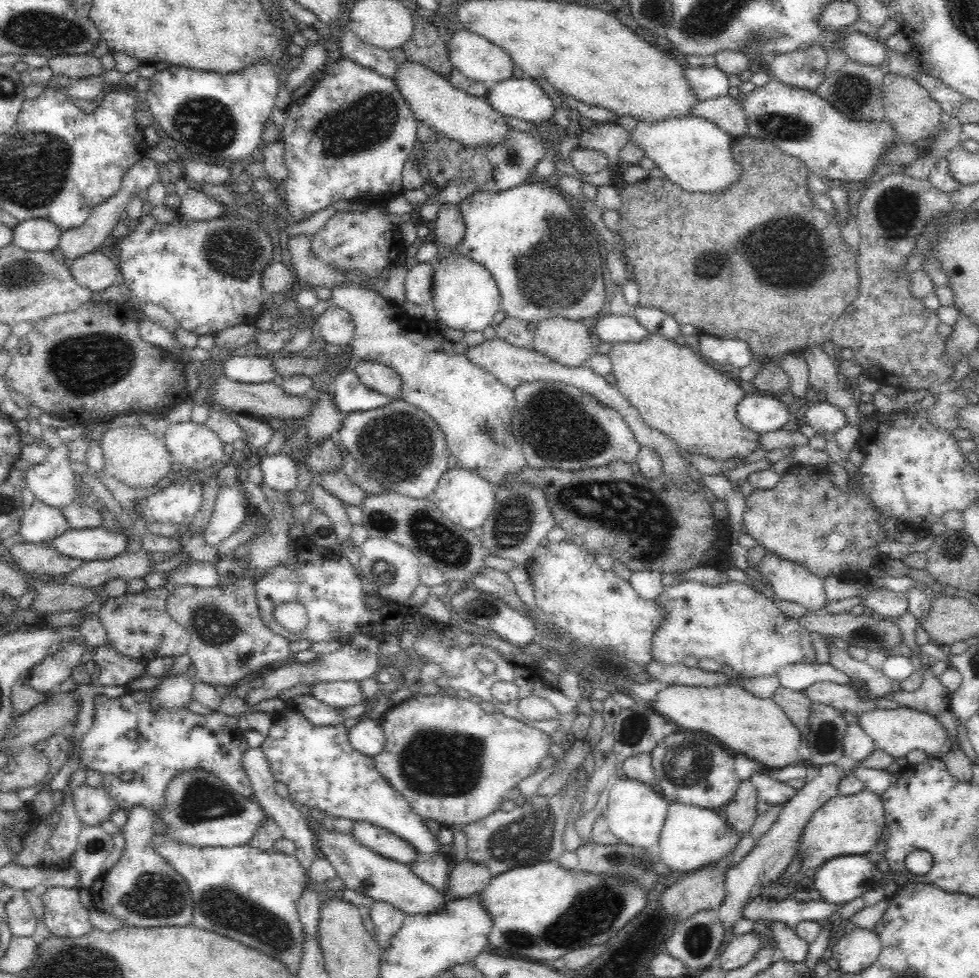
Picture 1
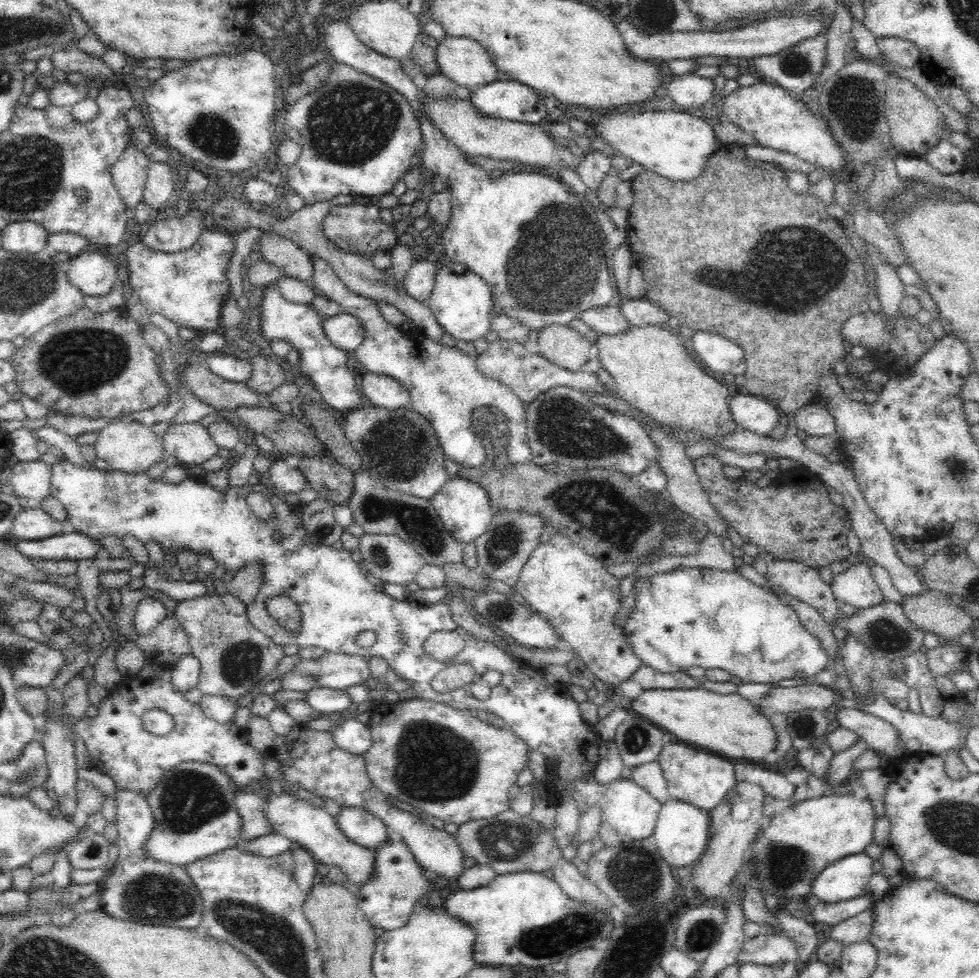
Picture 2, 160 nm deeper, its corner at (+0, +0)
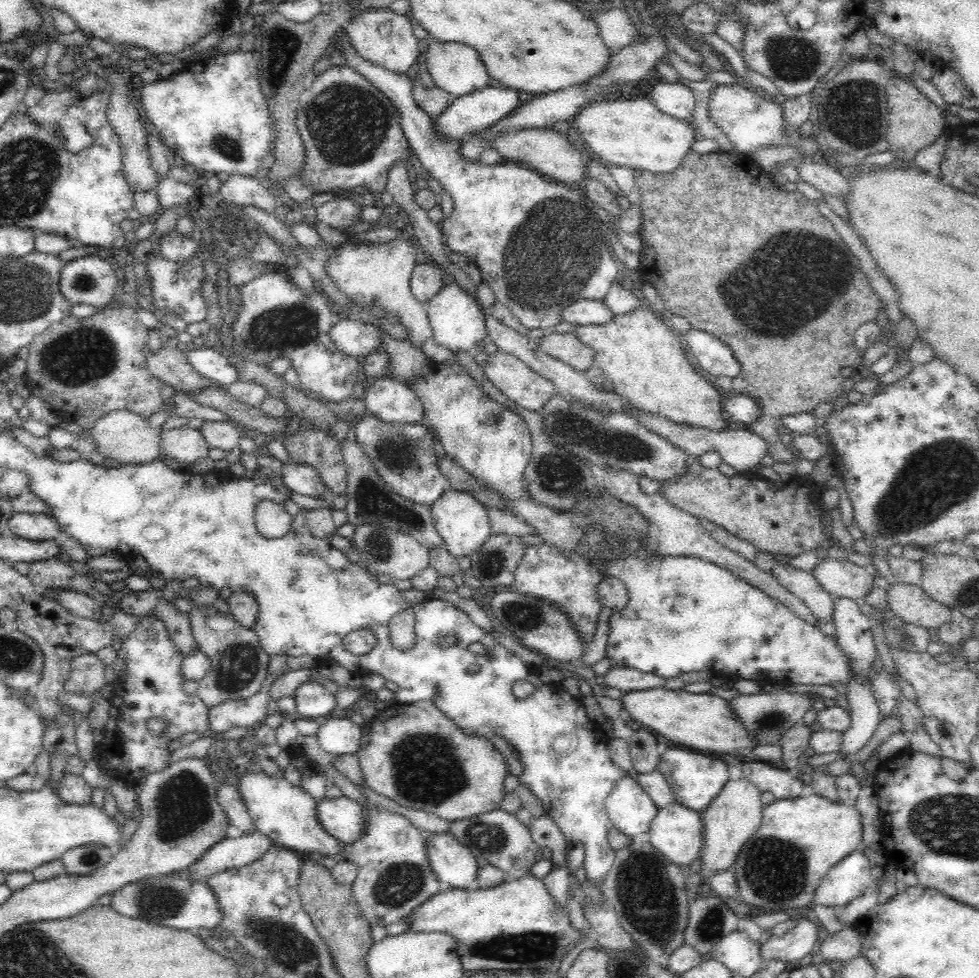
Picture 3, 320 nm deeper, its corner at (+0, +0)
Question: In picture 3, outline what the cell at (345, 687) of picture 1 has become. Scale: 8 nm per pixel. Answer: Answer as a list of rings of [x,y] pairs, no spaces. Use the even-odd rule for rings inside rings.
[[[310,680],[293,693],[295,714],[298,718],[322,720],[328,718],[336,707],[336,697],[319,683]]]

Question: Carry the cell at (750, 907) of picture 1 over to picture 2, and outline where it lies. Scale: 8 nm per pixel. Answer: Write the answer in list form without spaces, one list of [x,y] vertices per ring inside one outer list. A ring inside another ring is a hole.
[[[866,894],[842,902],[820,902],[813,907],[811,912],[817,922],[836,926],[836,924],[840,924],[840,922],[844,922],[848,918],[862,914],[872,906],[874,906],[874,900],[870,894]]]

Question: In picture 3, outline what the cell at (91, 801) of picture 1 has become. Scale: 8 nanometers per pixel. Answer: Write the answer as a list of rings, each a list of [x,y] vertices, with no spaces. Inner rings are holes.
[[[64,772],[59,781],[54,782],[50,779],[40,782],[36,780],[36,783],[38,787],[52,785],[50,788],[52,788],[64,802],[70,804],[90,804],[92,800],[90,795],[92,794],[93,787],[89,783],[86,783],[86,780],[81,774]]]

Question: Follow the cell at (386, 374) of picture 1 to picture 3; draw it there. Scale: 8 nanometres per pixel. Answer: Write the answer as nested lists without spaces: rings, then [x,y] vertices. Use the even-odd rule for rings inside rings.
[[[380,377],[366,390],[365,408],[370,415],[386,423],[425,423],[422,402],[400,381]]]

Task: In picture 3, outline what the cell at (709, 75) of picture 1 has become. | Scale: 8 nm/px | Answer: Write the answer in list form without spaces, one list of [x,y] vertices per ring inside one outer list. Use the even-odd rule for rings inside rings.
[[[663,81],[653,89],[650,100],[660,112],[682,121],[692,119],[696,100],[688,87]]]

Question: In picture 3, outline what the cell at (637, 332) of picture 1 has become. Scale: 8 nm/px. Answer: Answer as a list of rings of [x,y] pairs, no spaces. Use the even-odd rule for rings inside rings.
[[[578,299],[560,310],[562,320],[575,325],[604,324],[615,314],[601,300]]]

